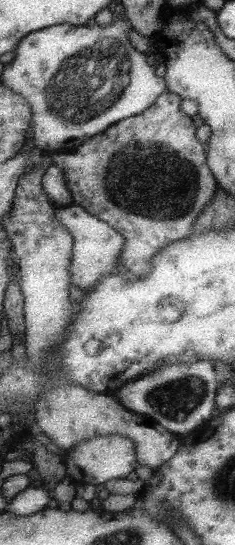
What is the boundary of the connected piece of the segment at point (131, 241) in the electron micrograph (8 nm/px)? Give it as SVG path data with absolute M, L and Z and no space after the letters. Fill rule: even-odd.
M165 91L145 112L119 121L73 150L51 154L53 164L66 172L74 202L110 223L127 239L121 262L129 272L139 277L147 276L154 269L152 260L168 244L192 234L194 222L219 189L206 165L207 148L198 141L197 127L191 117L183 114L181 100L179 95Z

